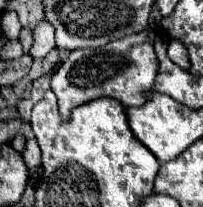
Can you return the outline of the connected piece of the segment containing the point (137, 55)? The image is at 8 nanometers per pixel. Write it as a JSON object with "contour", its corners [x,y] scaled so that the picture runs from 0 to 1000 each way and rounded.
{"contour":[[[700,150],[660,179],[601,179],[581,198],[552,198],[502,237],[384,237],[365,256],[335,256],[325,295],[256,362],[246,430],[286,469],[296,565],[335,575],[355,527],[493,469],[552,469],[611,517],[700,507],[709,449],[749,440],[768,343],[778,285],[759,256],[759,159]]]}

